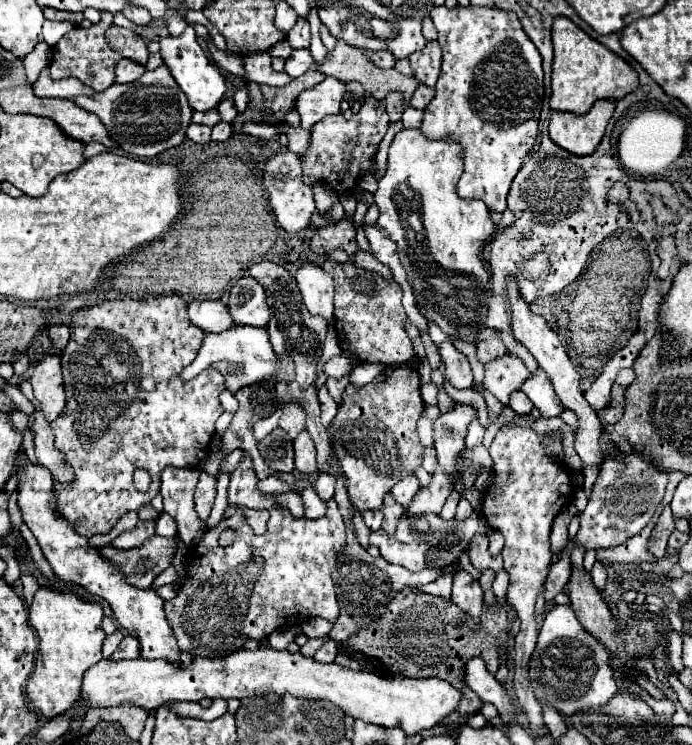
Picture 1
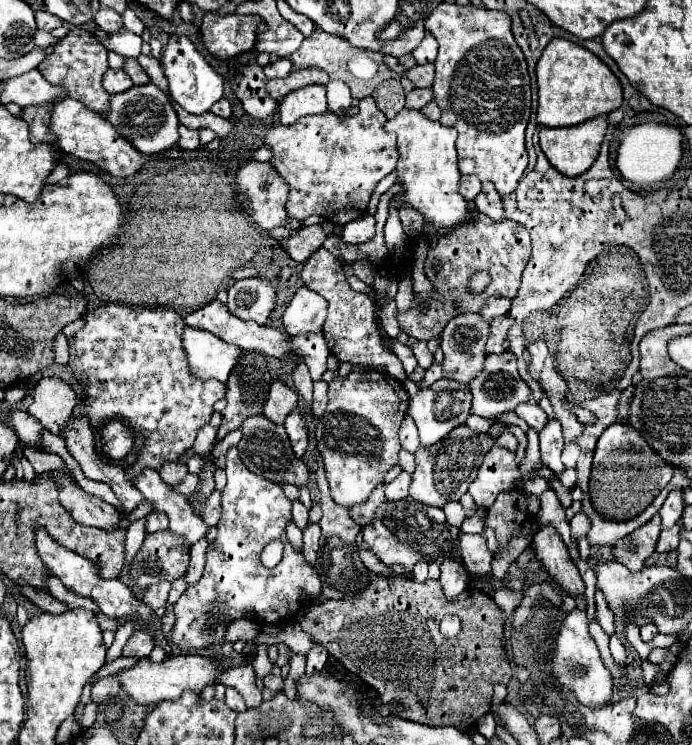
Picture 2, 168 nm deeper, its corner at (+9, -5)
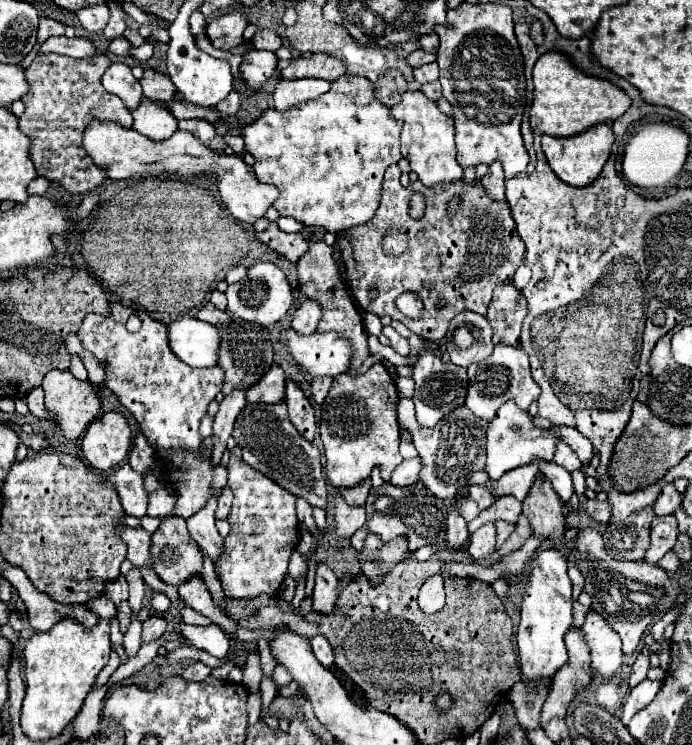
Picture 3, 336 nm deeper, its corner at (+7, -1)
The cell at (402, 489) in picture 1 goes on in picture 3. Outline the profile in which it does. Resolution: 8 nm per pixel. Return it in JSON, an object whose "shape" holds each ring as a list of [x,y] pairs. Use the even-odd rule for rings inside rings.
{"shape":[[[420,457],[416,459],[410,459],[410,461],[402,461],[394,471],[392,471],[392,483],[396,487],[408,487],[408,485],[414,485],[418,481],[418,473],[422,469],[422,461]]]}

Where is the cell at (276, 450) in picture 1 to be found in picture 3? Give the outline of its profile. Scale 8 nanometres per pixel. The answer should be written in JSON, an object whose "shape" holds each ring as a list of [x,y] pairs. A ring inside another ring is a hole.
{"shape":[[[284,401],[278,405],[248,403],[236,419],[232,437],[242,447],[244,461],[250,463],[254,469],[276,481],[292,495],[304,497],[312,507],[320,509],[328,507],[328,487],[322,475],[320,451],[316,449],[314,443],[306,441],[290,423]]]}

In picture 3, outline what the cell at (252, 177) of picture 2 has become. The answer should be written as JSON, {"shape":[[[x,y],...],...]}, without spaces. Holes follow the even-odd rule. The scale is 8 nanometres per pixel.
{"shape":[[[94,121],[86,129],[84,147],[92,155],[94,163],[108,171],[110,179],[126,179],[138,173],[174,173],[182,179],[196,179],[196,177],[216,177],[220,197],[224,199],[224,207],[244,223],[254,223],[264,215],[268,207],[272,207],[274,199],[278,199],[278,189],[266,183],[260,183],[254,175],[254,169],[242,161],[238,155],[224,155],[216,153],[200,139],[186,131],[176,131],[172,137],[154,141],[148,139],[134,129],[122,129],[118,123],[100,123]]]}

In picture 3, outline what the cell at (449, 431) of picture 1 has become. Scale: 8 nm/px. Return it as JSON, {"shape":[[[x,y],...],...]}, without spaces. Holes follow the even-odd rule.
{"shape":[[[424,351],[414,365],[412,379],[416,383],[414,397],[412,397],[414,405],[416,405],[416,419],[422,427],[434,427],[434,423],[438,423],[438,419],[442,419],[442,415],[448,415],[452,409],[464,405],[466,391],[468,391],[468,377],[466,377],[464,367],[458,367],[450,361],[444,363],[438,355]]]}

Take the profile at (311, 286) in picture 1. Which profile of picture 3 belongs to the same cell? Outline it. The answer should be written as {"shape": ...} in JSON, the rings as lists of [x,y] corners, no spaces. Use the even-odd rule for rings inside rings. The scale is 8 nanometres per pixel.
{"shape":[[[308,299],[302,307],[296,309],[294,319],[292,319],[292,329],[300,335],[310,335],[316,331],[320,315],[322,315],[322,307],[318,307],[318,303]]]}

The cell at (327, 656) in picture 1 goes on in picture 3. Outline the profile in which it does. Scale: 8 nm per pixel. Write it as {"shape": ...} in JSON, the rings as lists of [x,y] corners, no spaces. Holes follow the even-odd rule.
{"shape":[[[322,635],[312,637],[312,639],[310,639],[310,643],[312,643],[314,655],[318,657],[318,661],[320,661],[324,667],[330,667],[330,665],[334,663],[334,653],[332,653],[330,643],[328,643],[328,641],[326,641]]]}

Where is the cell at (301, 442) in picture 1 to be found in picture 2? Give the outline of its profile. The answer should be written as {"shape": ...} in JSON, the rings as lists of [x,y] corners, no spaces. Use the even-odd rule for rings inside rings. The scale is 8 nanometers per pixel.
{"shape":[[[300,409],[292,411],[292,415],[288,415],[286,423],[286,433],[290,437],[290,443],[292,443],[292,451],[298,459],[302,459],[306,447],[308,447],[308,431],[306,431],[306,423],[304,423],[304,417],[300,413]]]}

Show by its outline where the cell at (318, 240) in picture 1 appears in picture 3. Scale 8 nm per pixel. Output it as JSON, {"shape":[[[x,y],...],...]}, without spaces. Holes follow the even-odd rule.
{"shape":[[[270,223],[268,229],[256,233],[256,239],[260,243],[268,245],[270,249],[274,249],[276,253],[284,255],[292,263],[298,263],[298,259],[308,249],[308,243],[304,241],[304,237],[300,233],[284,233],[284,231],[278,229],[276,223]]]}

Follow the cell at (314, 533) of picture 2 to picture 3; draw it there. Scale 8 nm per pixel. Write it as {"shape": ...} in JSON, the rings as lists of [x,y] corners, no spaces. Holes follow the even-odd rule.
{"shape":[[[320,563],[316,569],[312,609],[316,613],[330,615],[330,613],[334,613],[336,603],[338,603],[338,577],[324,563]]]}

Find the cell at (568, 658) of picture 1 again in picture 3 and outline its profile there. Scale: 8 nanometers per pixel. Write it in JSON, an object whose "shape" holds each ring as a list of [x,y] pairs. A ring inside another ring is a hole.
{"shape":[[[590,611],[590,615],[586,617],[586,623],[584,623],[582,631],[584,631],[586,641],[590,645],[594,675],[610,677],[622,665],[620,637],[594,611]]]}

